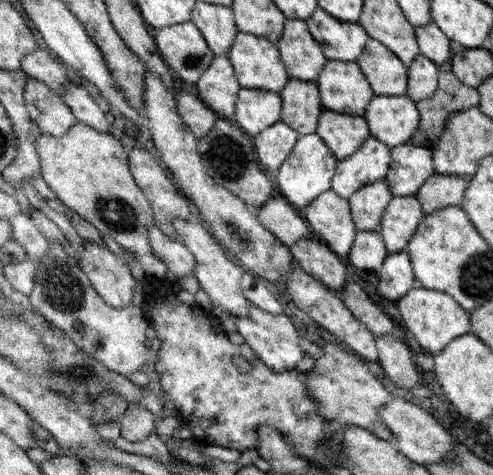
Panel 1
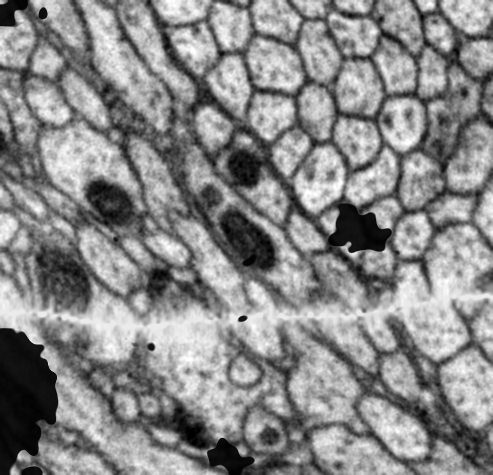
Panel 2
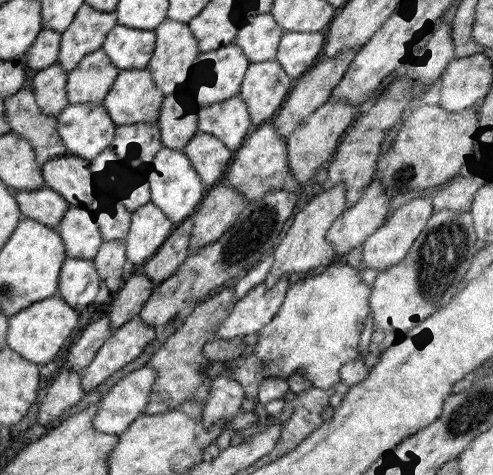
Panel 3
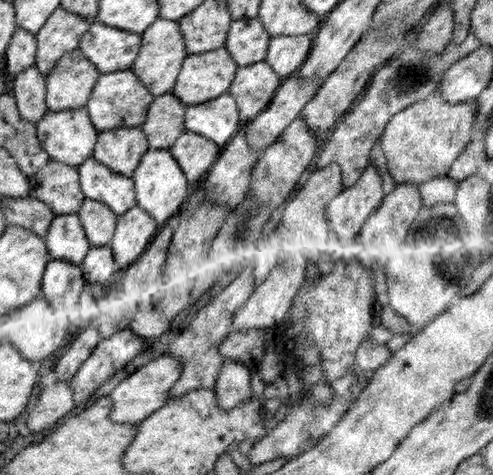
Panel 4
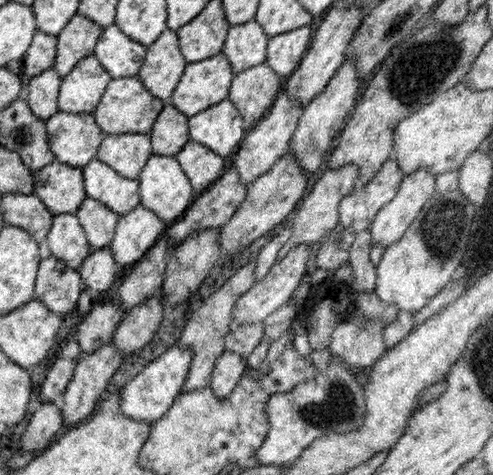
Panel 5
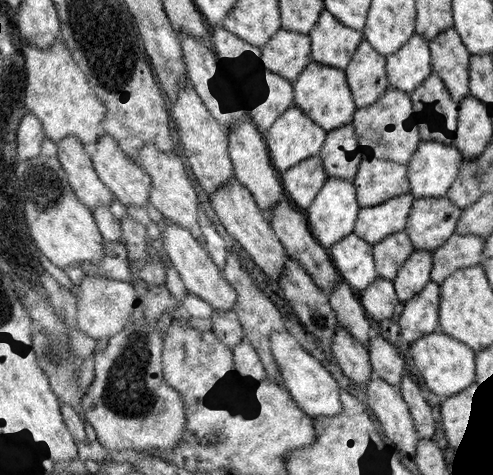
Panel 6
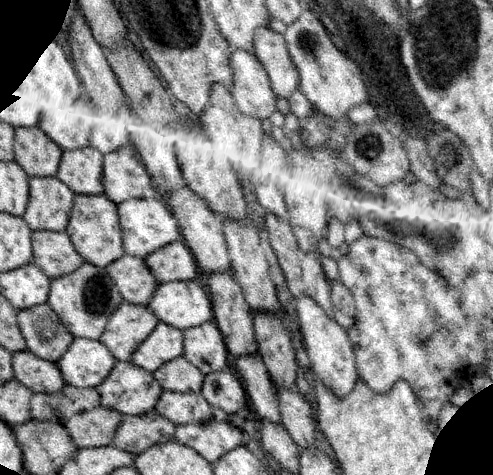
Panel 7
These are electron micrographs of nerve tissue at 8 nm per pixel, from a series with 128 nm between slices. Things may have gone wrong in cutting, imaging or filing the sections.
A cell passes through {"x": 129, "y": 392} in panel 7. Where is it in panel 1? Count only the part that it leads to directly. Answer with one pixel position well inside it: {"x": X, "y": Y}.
{"x": 410, "y": 166}

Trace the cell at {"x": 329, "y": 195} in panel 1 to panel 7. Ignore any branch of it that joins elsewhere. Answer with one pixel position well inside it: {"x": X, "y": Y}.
{"x": 204, "y": 346}

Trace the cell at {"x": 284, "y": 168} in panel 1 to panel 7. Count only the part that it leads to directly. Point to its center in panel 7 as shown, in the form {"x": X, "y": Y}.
{"x": 182, "y": 304}

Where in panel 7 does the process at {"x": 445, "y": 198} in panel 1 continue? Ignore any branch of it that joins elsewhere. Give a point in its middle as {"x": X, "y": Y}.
{"x": 136, "y": 433}

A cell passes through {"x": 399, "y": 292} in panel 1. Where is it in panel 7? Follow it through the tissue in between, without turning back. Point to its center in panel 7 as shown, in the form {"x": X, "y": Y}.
{"x": 211, "y": 438}

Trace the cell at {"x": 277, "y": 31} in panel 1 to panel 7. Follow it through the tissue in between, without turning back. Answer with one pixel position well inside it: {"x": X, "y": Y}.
{"x": 49, "y": 207}

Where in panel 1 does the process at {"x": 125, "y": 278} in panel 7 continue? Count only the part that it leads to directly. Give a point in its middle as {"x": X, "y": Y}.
{"x": 301, "y": 102}

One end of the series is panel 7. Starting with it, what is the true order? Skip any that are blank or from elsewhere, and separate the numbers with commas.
7, 6, 5, 4, 3, 2, 1

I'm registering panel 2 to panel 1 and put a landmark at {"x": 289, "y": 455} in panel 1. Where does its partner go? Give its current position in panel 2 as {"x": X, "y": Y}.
{"x": 279, "y": 456}

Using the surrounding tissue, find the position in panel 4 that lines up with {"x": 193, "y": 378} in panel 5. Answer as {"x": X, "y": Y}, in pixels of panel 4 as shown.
{"x": 197, "y": 372}

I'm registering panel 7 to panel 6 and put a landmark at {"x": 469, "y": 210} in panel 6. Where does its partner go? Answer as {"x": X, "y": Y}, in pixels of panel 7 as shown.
{"x": 95, "y": 409}

